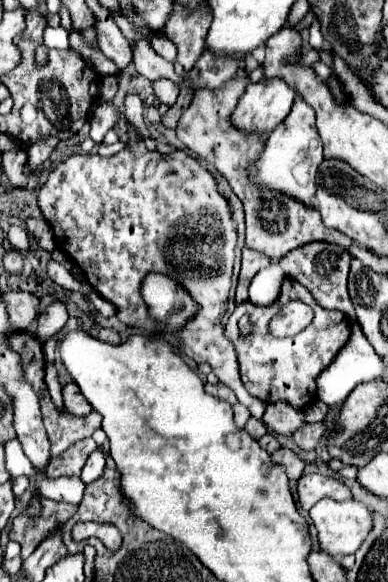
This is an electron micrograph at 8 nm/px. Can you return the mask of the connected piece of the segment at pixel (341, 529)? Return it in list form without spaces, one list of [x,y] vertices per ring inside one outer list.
[[[322,498],[318,504],[314,504],[310,508],[310,520],[316,526],[320,550],[330,554],[332,558],[354,554],[360,548],[360,544],[364,542],[364,538],[368,536],[368,530],[372,530],[372,514],[358,500],[336,502],[332,498]]]

